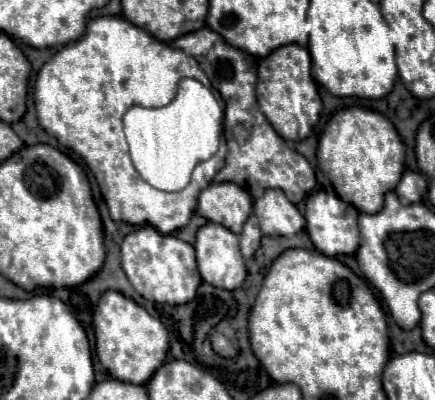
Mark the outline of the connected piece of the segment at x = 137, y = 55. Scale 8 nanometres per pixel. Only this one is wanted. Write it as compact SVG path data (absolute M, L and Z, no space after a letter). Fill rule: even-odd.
M122 16L90 19L88 32L76 44L68 44L56 52L38 72L34 86L38 122L62 146L84 158L102 190L112 220L136 226L150 224L162 234L172 234L188 224L196 210L198 194L224 166L226 144L222 142L218 154L194 168L190 184L180 192L152 188L132 166L126 130L122 130L122 120L126 128L124 112L132 106L154 108L170 104L172 96L176 96L176 82L182 78L194 78L210 88L210 80L192 56L158 42L142 28L128 24Z

